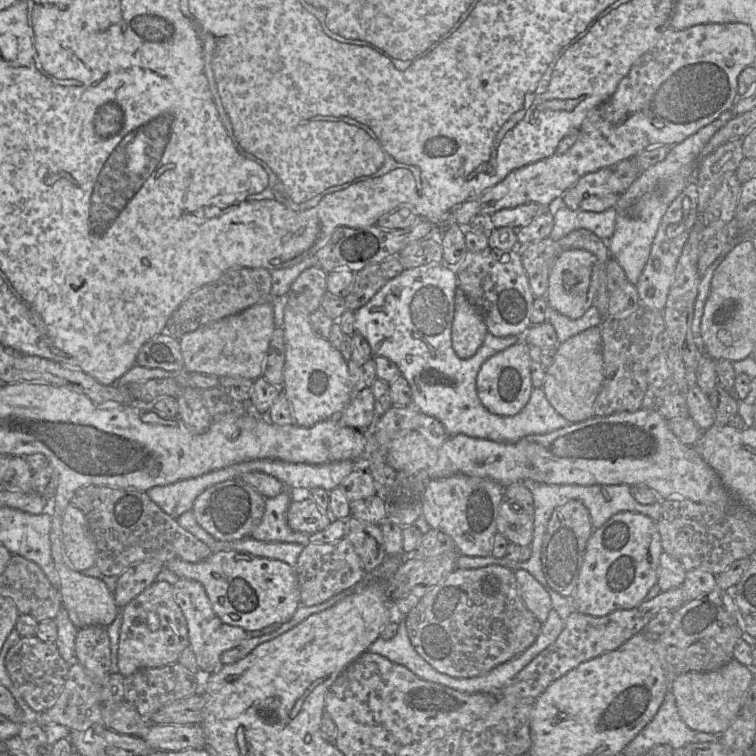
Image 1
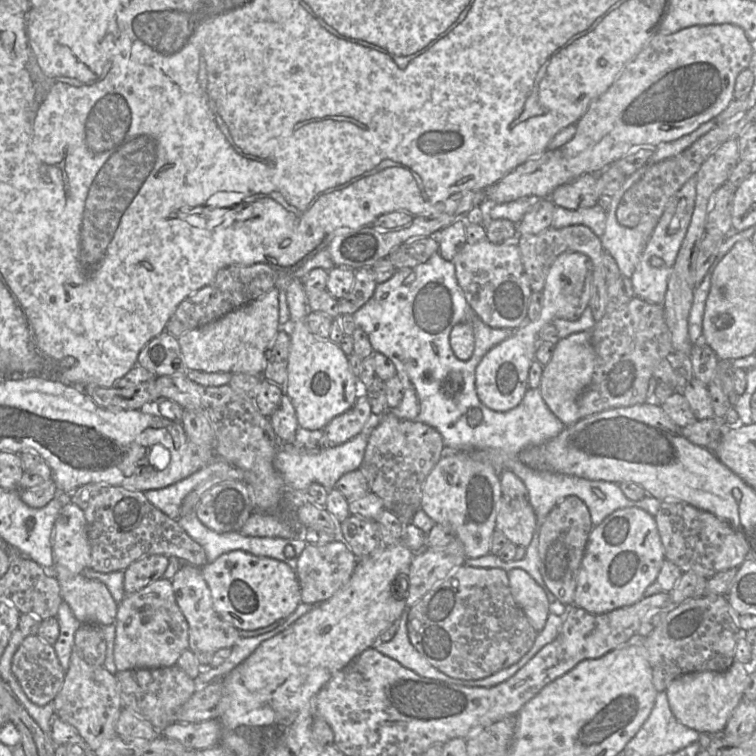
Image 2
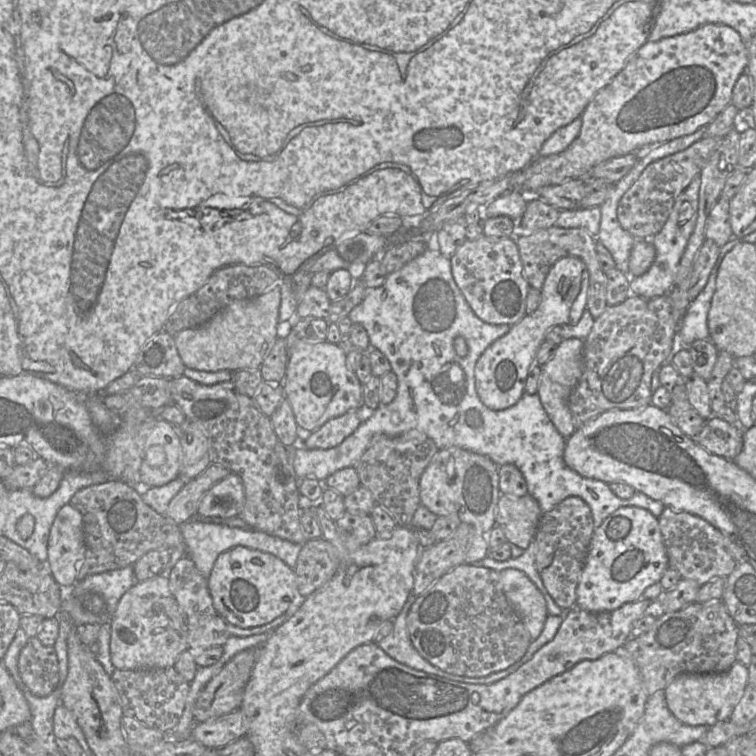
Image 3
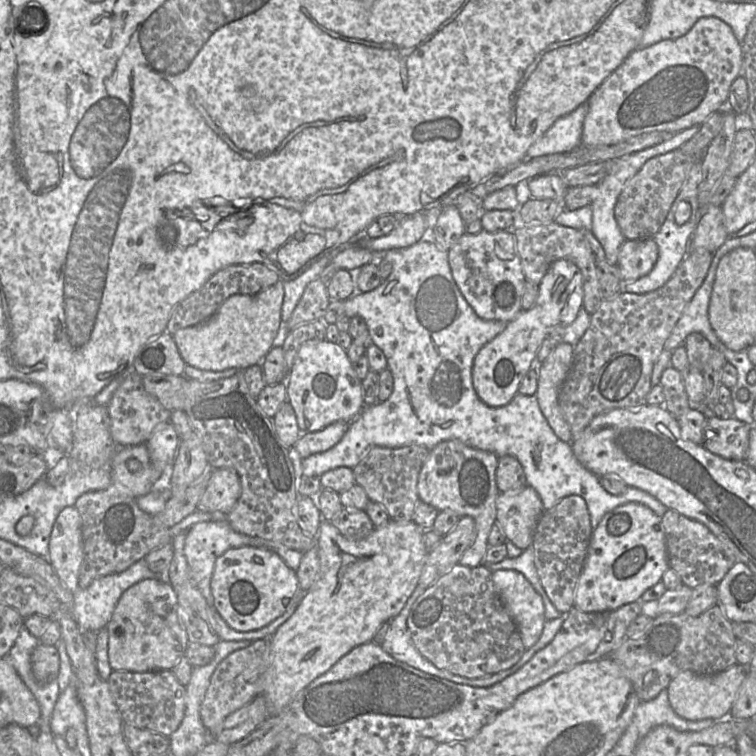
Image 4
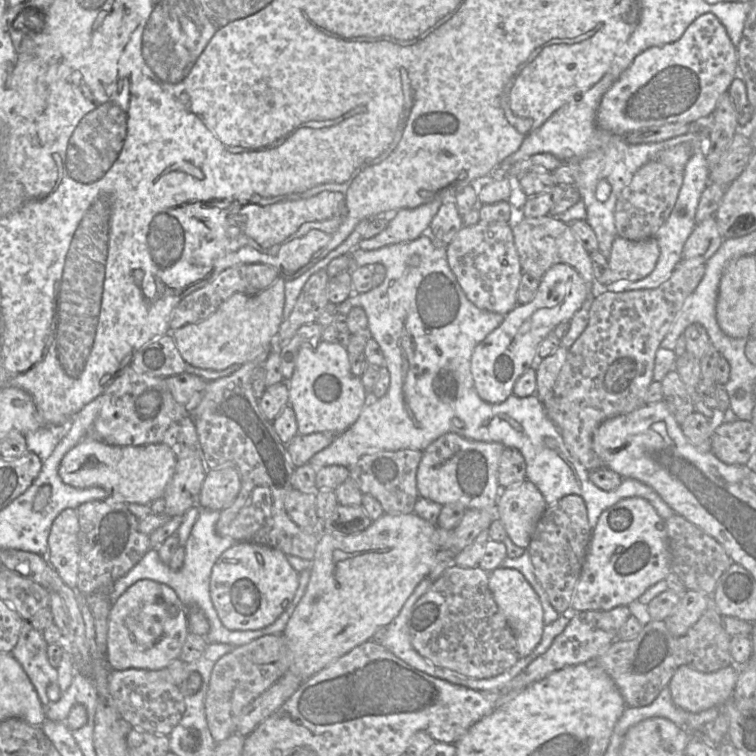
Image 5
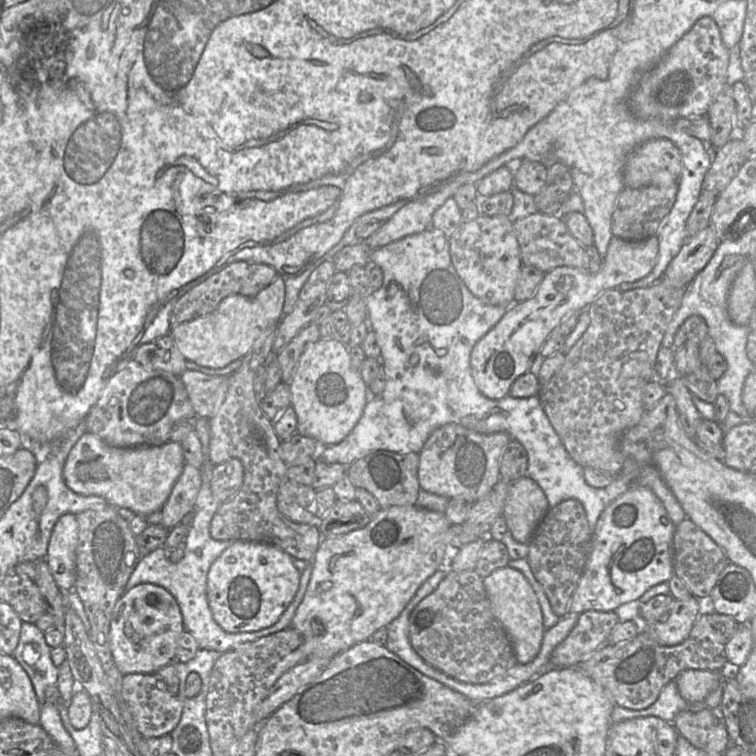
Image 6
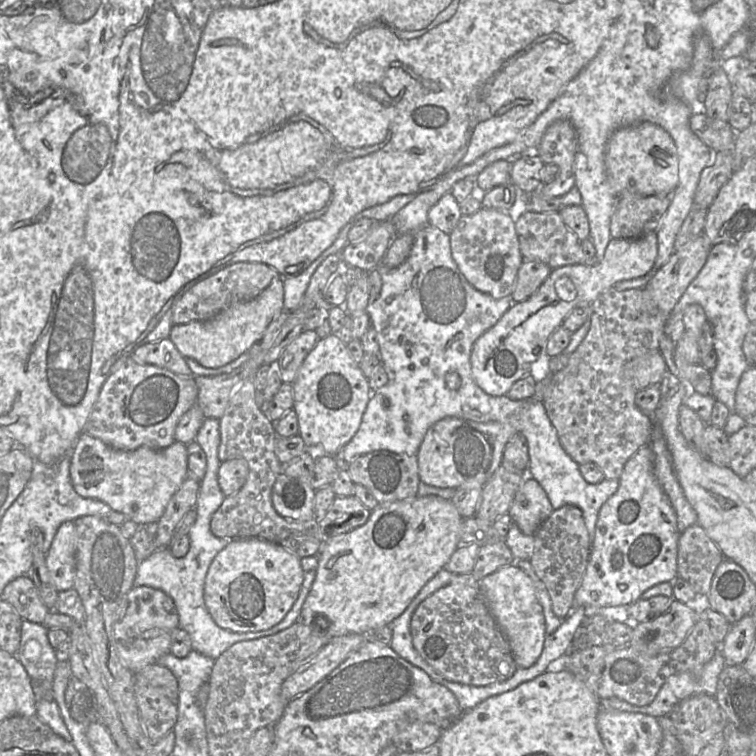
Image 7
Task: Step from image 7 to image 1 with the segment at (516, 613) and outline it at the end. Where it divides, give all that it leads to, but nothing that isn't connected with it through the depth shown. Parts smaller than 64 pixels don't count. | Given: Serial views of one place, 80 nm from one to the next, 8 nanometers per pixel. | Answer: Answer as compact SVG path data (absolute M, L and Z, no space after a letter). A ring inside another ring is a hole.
M517 569L515 578L519 593L527 608L540 623L544 623L552 608L549 594L544 587L525 569Z

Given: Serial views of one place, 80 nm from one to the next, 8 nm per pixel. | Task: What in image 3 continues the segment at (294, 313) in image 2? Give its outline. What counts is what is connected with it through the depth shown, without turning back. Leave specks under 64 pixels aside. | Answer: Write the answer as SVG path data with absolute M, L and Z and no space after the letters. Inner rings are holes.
M327 340L299 341L291 349L284 378L284 394L301 428L313 432L328 420L362 405L363 384L348 367L346 355L338 344Z

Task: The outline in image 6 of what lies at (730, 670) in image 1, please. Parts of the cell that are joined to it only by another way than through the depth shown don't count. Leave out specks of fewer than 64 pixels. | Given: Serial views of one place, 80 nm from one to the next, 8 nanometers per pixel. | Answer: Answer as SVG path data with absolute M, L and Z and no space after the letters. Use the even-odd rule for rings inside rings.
M686 669L676 677L678 691L682 698L689 703L700 703L715 689L723 683L722 671L705 669Z

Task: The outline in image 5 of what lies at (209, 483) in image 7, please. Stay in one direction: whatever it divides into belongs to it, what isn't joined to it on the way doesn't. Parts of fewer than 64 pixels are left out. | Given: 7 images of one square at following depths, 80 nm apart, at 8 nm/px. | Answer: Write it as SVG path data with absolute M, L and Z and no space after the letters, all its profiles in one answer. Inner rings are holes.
M200 509L199 515L193 525L189 537L185 543L184 564L179 570L171 569L168 564L161 561L157 548L150 548L141 560L124 576L117 579L109 589L109 598L112 602L118 599L131 585L141 579L150 579L170 586L182 603L188 608L198 607L207 617L210 630L205 636L208 643L226 643L234 647L247 644L264 635L281 634L303 597L311 575L311 562L293 555L286 555L289 564L299 573L299 586L293 600L271 625L258 630L230 630L224 626L212 602L210 593L210 579L213 566L222 553L233 546L236 540L227 536L221 536L216 532L216 523L220 517L219 510Z

